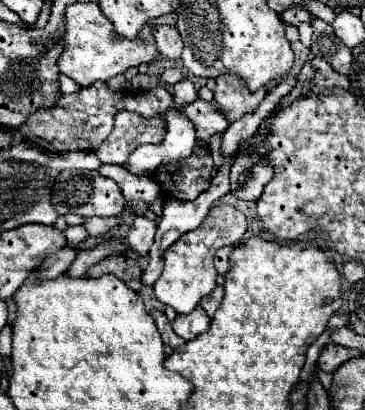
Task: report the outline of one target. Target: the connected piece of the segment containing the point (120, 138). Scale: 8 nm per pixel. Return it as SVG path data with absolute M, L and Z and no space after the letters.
M120 110L116 114L116 124L96 156L106 164L124 164L128 154L140 144L158 144L164 138L166 124L160 118L140 118L134 112Z

